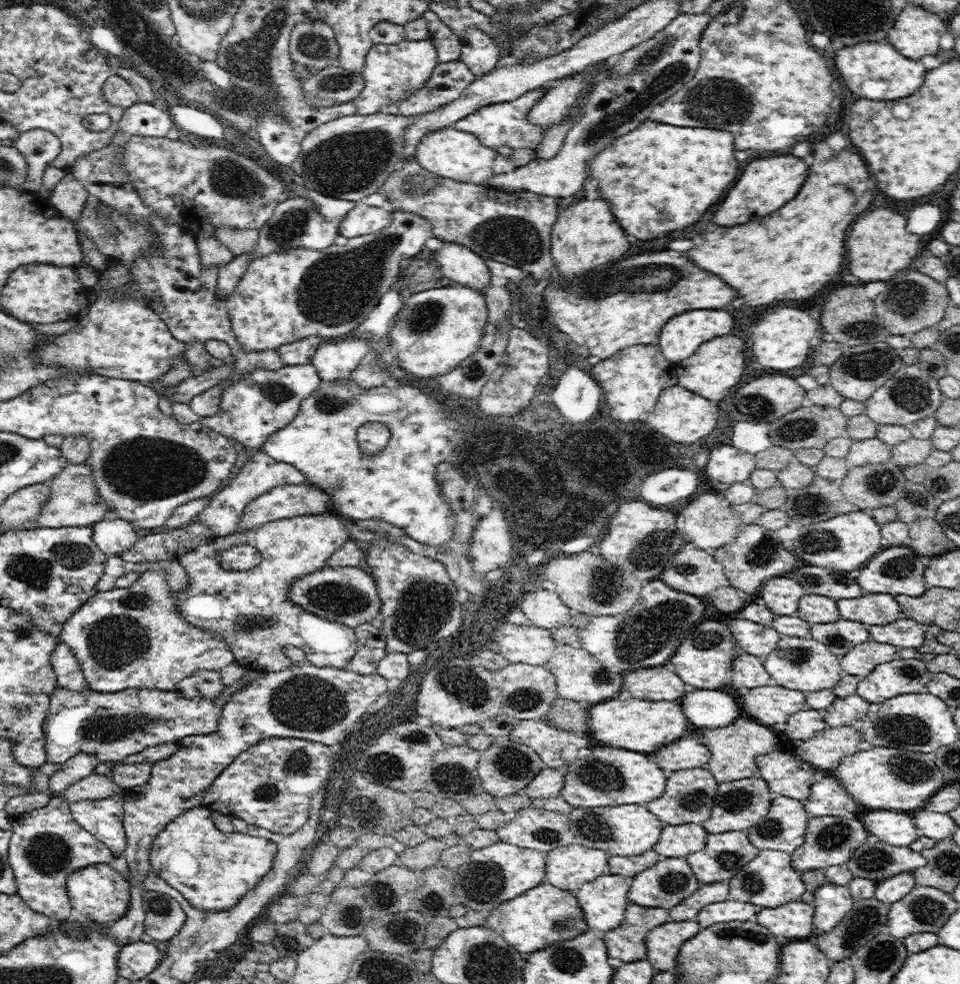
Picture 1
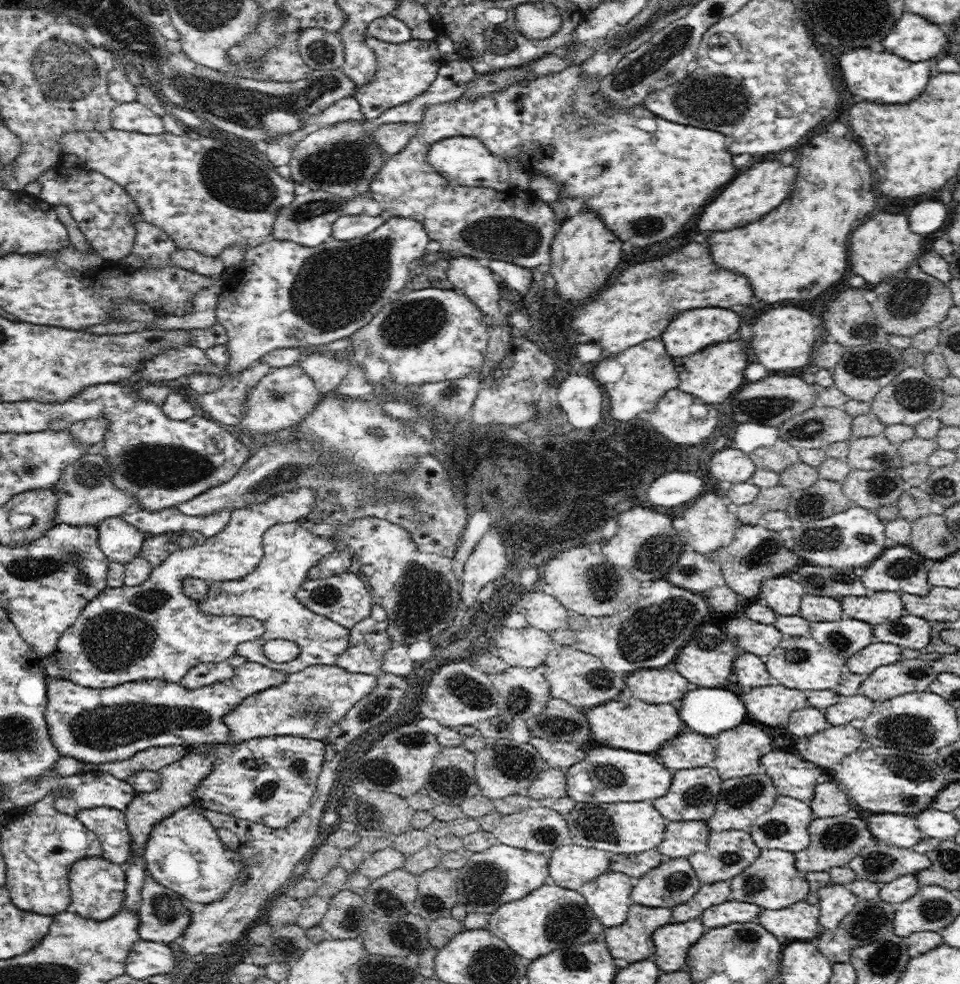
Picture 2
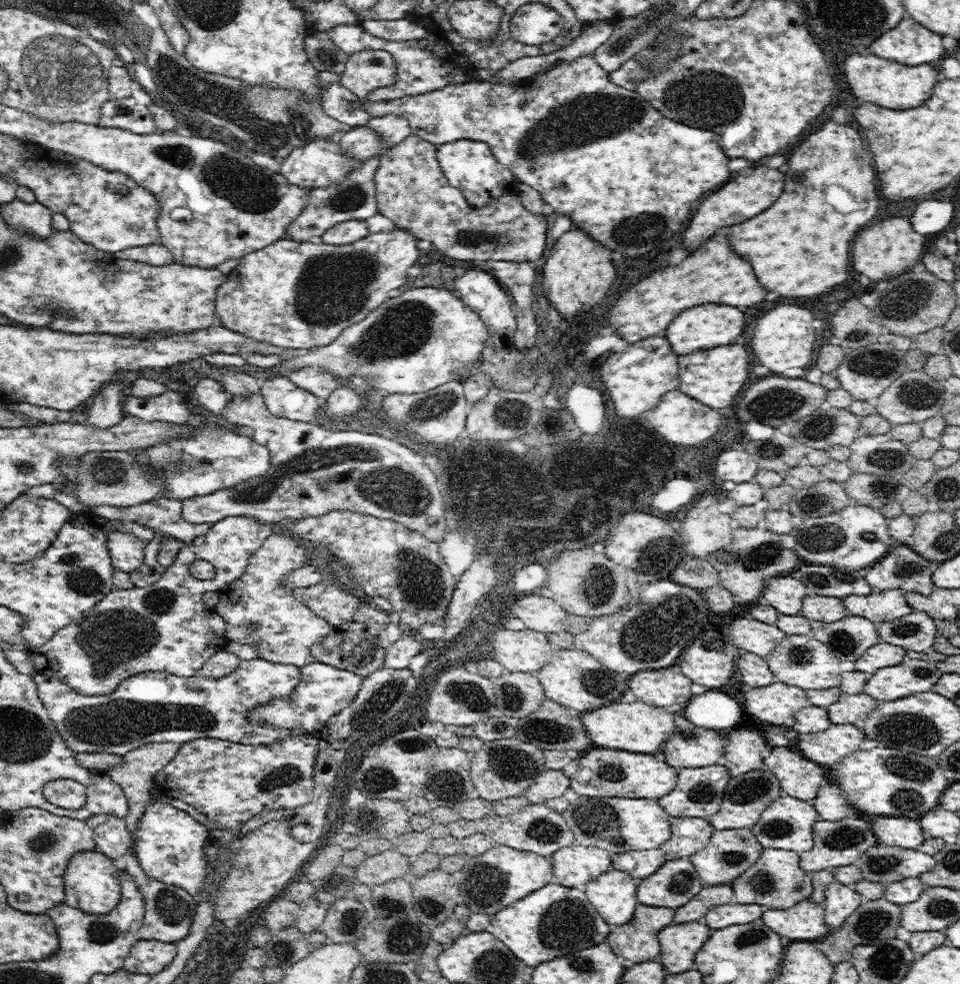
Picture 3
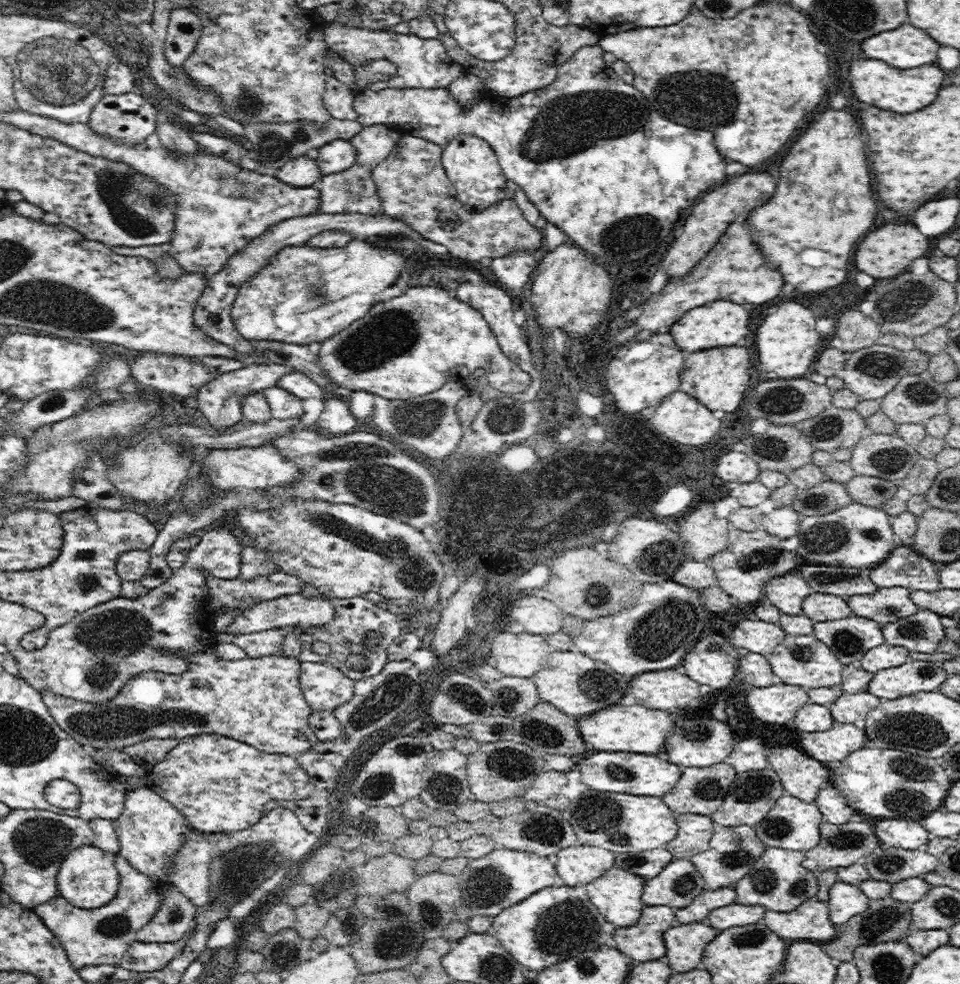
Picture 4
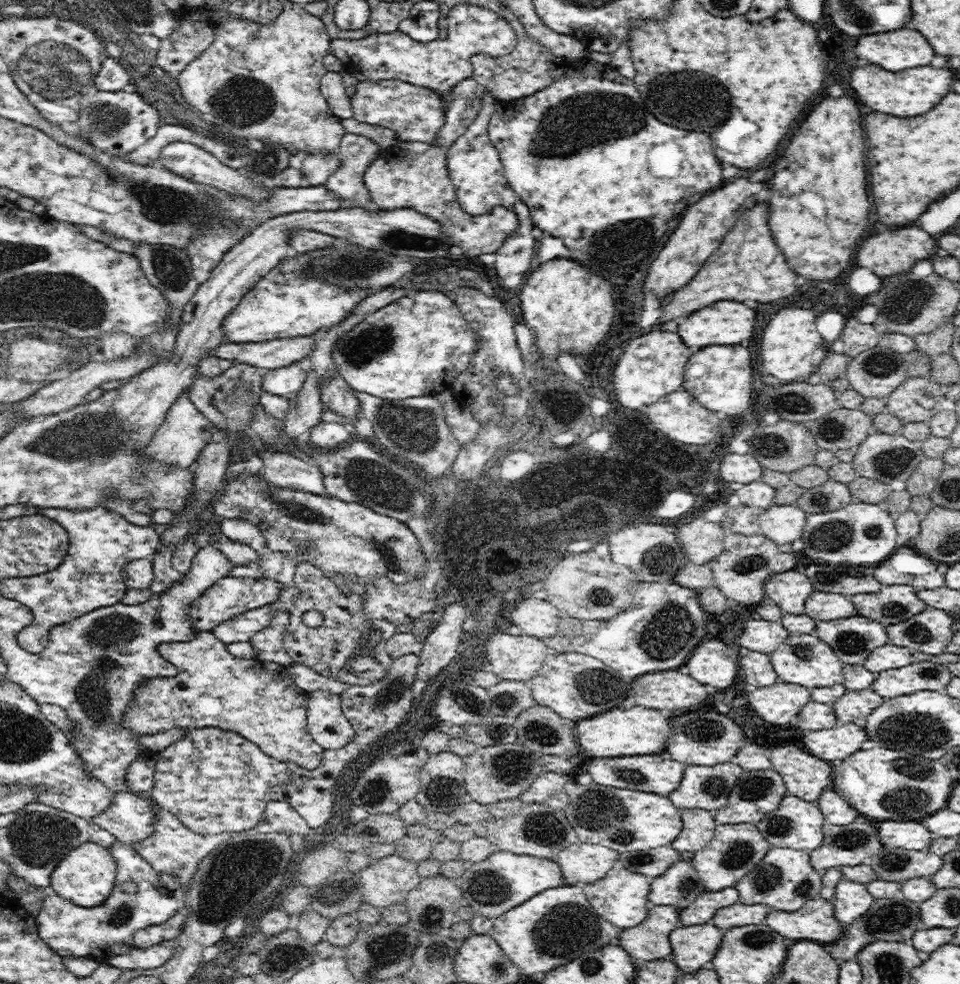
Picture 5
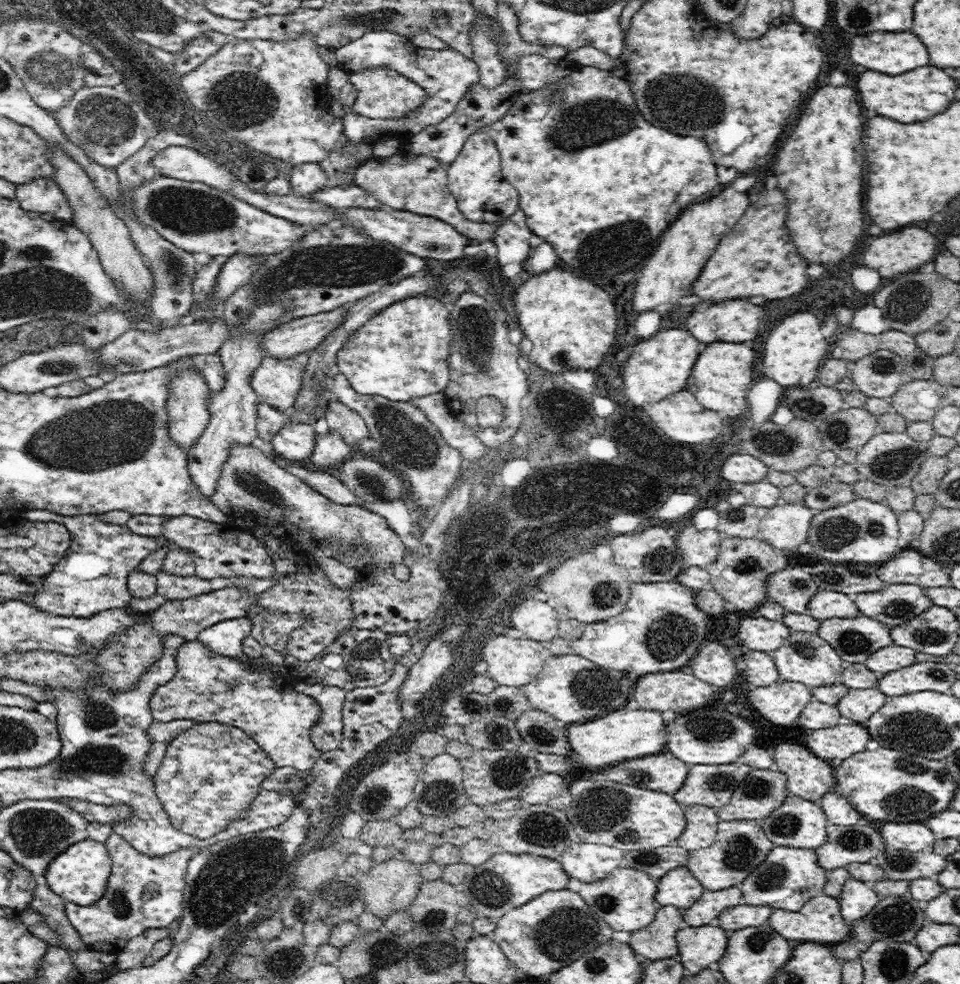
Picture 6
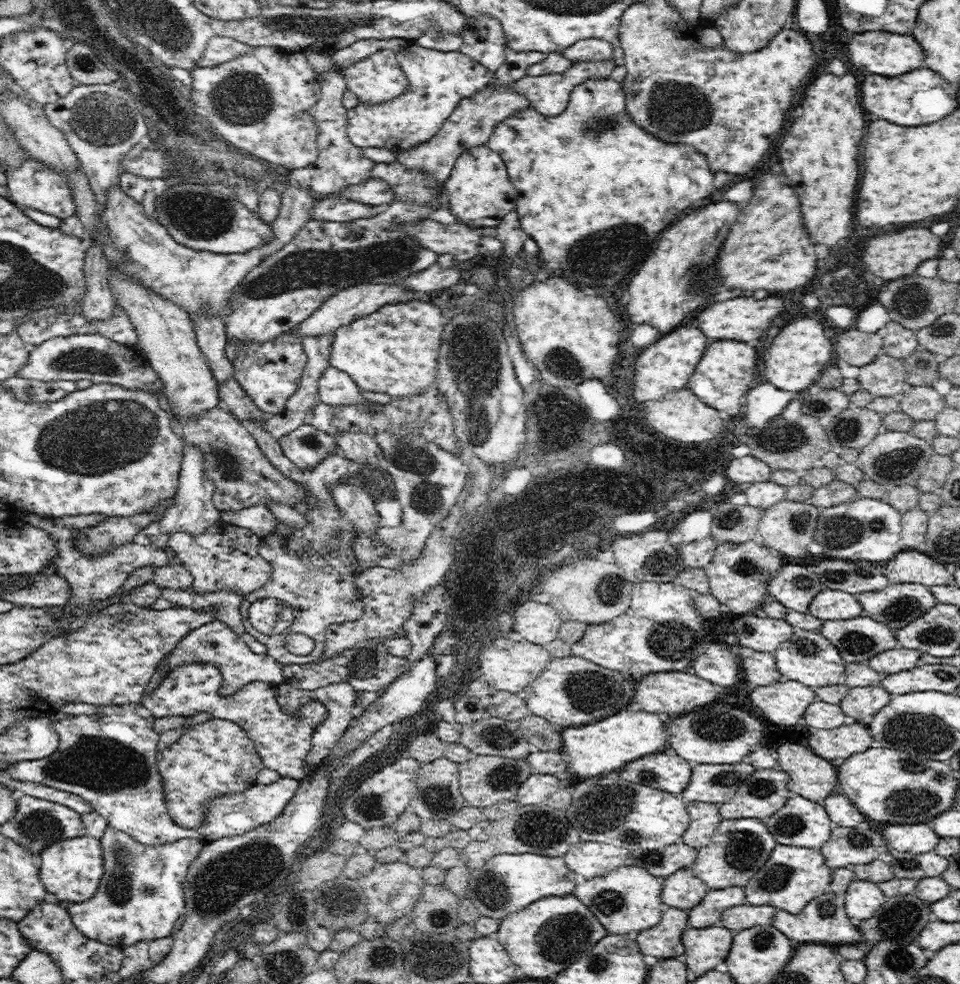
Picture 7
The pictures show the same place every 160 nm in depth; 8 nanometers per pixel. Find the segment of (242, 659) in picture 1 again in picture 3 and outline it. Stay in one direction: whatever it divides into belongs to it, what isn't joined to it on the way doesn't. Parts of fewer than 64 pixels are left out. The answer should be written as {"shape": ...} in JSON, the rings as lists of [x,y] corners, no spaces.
{"shape":[[[276,527],[250,556],[244,574],[218,591],[220,598],[214,611],[226,623],[227,638],[240,644],[251,644],[257,650],[258,658],[274,664],[293,664],[302,669],[314,662],[311,645],[324,640],[334,627],[296,600],[294,591],[290,587],[284,588],[282,580],[317,557],[319,555],[300,540]]]}

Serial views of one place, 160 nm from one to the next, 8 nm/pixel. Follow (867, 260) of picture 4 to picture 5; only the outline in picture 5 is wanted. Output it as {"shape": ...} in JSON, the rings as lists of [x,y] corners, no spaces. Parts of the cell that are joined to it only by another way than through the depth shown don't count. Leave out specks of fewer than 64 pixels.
{"shape":[[[910,226],[910,228],[898,228],[892,232],[868,238],[860,246],[856,258],[858,258],[858,266],[870,268],[874,274],[878,274],[882,278],[890,276],[890,274],[903,274],[904,270],[910,270],[916,264],[916,260],[924,260],[934,252],[936,252],[934,238],[918,226]]]}

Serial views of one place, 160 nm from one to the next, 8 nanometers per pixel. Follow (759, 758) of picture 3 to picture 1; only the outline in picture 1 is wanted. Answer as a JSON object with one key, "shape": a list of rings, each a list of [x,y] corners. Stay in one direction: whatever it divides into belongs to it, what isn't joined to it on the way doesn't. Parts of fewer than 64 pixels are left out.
{"shape":[[[744,716],[732,721],[732,724],[715,729],[702,729],[701,739],[705,741],[711,752],[707,768],[720,783],[733,780],[747,779],[758,775],[758,756],[771,753],[775,750],[777,735],[769,725],[762,725],[756,721],[748,720]]]}

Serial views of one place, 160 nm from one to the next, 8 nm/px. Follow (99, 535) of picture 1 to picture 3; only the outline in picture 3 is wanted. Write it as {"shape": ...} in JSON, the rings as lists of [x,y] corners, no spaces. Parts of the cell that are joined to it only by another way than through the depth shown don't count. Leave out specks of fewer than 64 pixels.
{"shape":[[[112,531],[107,538],[107,547],[116,569],[130,574],[144,560],[146,543],[142,539],[120,531]]]}

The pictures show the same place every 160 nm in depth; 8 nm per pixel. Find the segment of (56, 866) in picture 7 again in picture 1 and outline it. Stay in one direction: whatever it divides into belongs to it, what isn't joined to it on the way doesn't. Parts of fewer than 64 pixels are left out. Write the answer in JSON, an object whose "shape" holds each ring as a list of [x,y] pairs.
{"shape":[[[108,863],[90,864],[78,868],[67,878],[67,894],[70,897],[72,911],[81,920],[93,921],[97,925],[108,925],[124,916],[129,910],[130,884],[128,878]]]}

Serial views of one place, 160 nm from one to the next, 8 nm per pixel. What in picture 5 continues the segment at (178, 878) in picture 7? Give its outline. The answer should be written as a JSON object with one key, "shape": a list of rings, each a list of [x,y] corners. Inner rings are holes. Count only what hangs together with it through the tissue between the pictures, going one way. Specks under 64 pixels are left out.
{"shape":[[[120,841],[115,842],[109,847],[110,853],[117,864],[115,886],[110,897],[101,905],[95,907],[81,907],[72,901],[63,899],[58,894],[50,892],[42,902],[42,908],[35,916],[38,934],[57,952],[64,957],[92,957],[99,958],[99,963],[106,962],[106,956],[110,954],[118,955],[133,948],[133,934],[142,930],[144,927],[151,927],[155,924],[166,922],[180,908],[185,906],[184,888],[178,884],[173,874],[158,872],[150,863],[134,849]],[[132,882],[136,886],[134,892],[124,892],[124,884]]]}

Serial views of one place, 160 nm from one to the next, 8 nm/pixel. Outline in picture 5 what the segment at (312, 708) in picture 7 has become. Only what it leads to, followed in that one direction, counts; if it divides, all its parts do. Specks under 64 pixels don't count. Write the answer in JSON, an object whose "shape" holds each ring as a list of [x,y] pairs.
{"shape":[[[200,631],[188,642],[159,644],[159,653],[177,668],[176,676],[154,677],[142,683],[132,695],[132,702],[119,722],[134,736],[156,734],[170,728],[216,727],[237,732],[257,744],[262,752],[280,762],[296,763],[307,769],[320,766],[326,752],[309,734],[307,729],[307,692],[297,686],[288,674],[288,665],[237,658],[230,654],[221,640],[212,631]]]}

